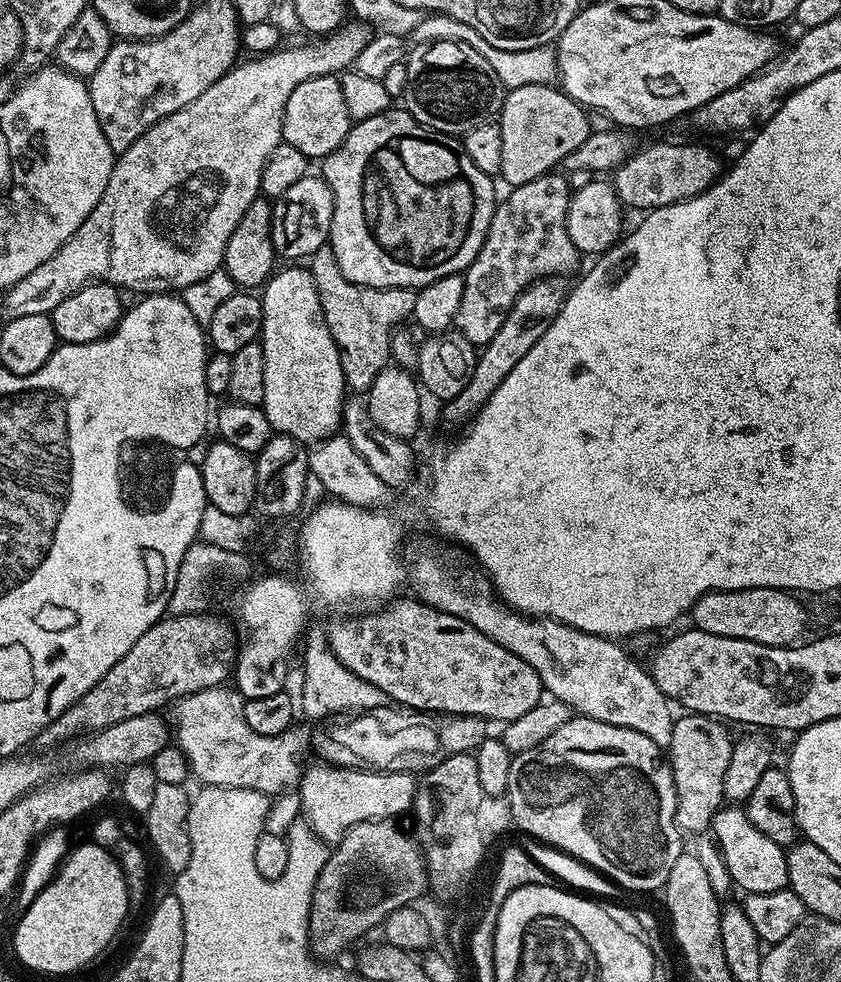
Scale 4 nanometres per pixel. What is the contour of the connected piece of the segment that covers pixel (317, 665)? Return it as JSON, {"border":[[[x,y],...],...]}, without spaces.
{"border":[[[323,627],[309,630],[308,637],[304,640],[304,681],[300,684],[300,700],[298,696],[301,713],[305,712],[310,719],[316,720],[312,722],[320,722],[325,718],[339,717],[341,714],[368,714],[385,707],[385,704],[386,697],[382,690],[378,690],[378,686],[370,686],[370,682],[358,678],[358,674],[346,670],[346,666],[338,662],[328,644],[327,631]]]}

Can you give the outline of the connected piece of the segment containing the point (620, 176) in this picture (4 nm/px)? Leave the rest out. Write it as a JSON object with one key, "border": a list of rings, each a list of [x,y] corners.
{"border":[[[648,144],[645,148],[637,147],[611,173],[610,183],[616,189],[616,196],[625,209],[644,208],[651,210],[670,206],[702,194],[711,184],[715,184],[722,175],[720,160],[704,144]]]}

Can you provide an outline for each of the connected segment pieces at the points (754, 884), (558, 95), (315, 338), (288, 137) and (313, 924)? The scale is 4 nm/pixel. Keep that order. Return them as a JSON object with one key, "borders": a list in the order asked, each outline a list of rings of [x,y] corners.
{"borders":[[[[721,806],[717,809],[712,819],[710,836],[726,862],[733,885],[737,889],[741,888],[741,893],[770,894],[788,887],[785,849],[758,830],[758,826],[750,822],[743,807]]],[[[527,84],[505,91],[504,104],[498,113],[498,123],[502,130],[502,166],[498,173],[508,186],[517,188],[526,182],[534,182],[534,178],[547,176],[552,168],[563,163],[566,154],[572,154],[586,142],[590,131],[590,116],[577,100],[572,100],[559,87],[552,84]]],[[[284,266],[280,270],[272,272],[260,296],[262,326],[258,343],[262,346],[262,407],[266,418],[270,418],[273,433],[311,446],[341,431],[346,399],[344,371],[340,351],[322,314],[322,302],[318,302],[318,290],[311,271],[304,266]]],[[[336,76],[310,78],[294,86],[294,94],[290,94],[290,102],[286,102],[282,140],[294,146],[294,150],[302,150],[309,158],[323,158],[342,146],[353,123],[350,110],[346,110],[346,97],[339,79]]],[[[395,819],[391,820],[367,820],[358,826],[354,826],[350,830],[346,830],[346,834],[340,839],[339,844],[335,845],[329,851],[328,861],[326,866],[322,866],[322,870],[318,874],[318,882],[314,882],[314,890],[312,891],[312,901],[310,902],[310,914],[308,915],[308,948],[312,951],[313,957],[321,962],[335,961],[335,956],[340,956],[348,948],[348,943],[351,940],[359,938],[363,932],[368,932],[372,927],[383,925],[392,912],[398,911],[402,907],[415,905],[420,895],[424,891],[429,891],[430,885],[428,882],[428,865],[424,862],[424,854],[419,843],[416,844],[399,828]]]]}

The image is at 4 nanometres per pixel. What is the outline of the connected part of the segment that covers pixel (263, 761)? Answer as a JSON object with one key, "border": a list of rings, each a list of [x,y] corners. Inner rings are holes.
{"border":[[[221,686],[182,696],[171,705],[174,744],[182,750],[189,773],[209,788],[253,788],[267,794],[295,789],[306,764],[307,730],[293,726],[277,736],[254,734],[246,726],[244,702],[235,687]]]}

